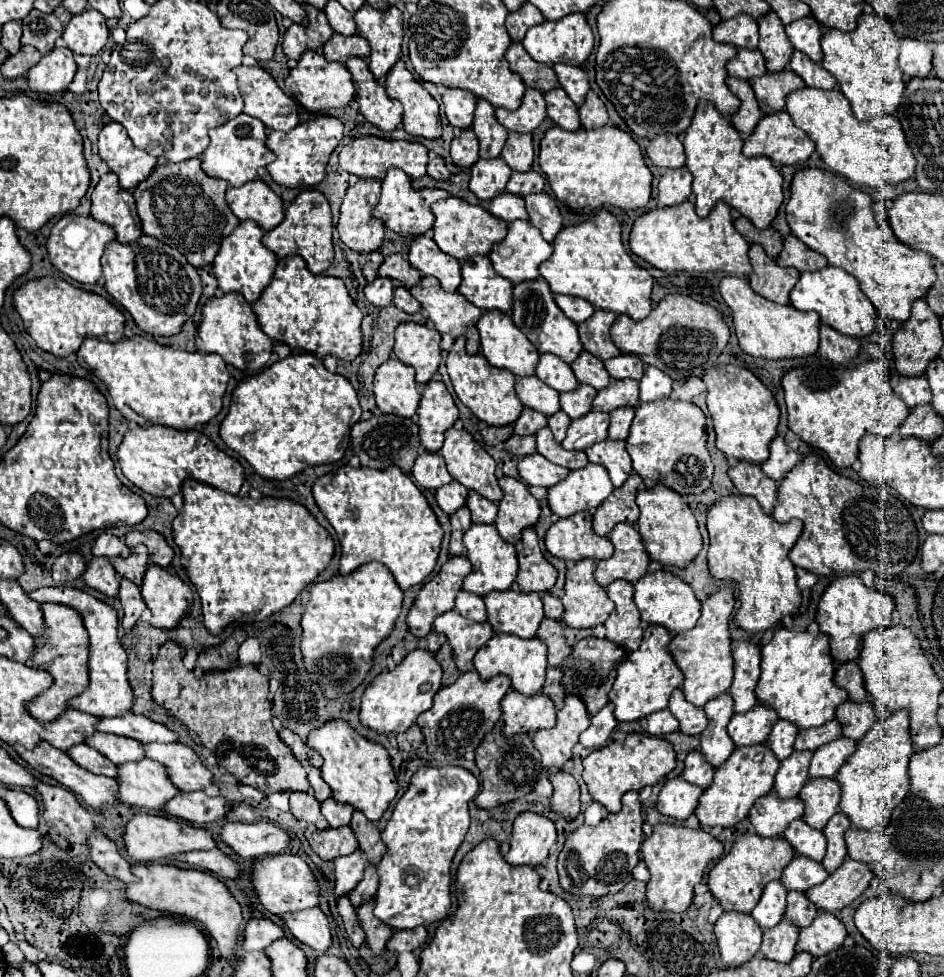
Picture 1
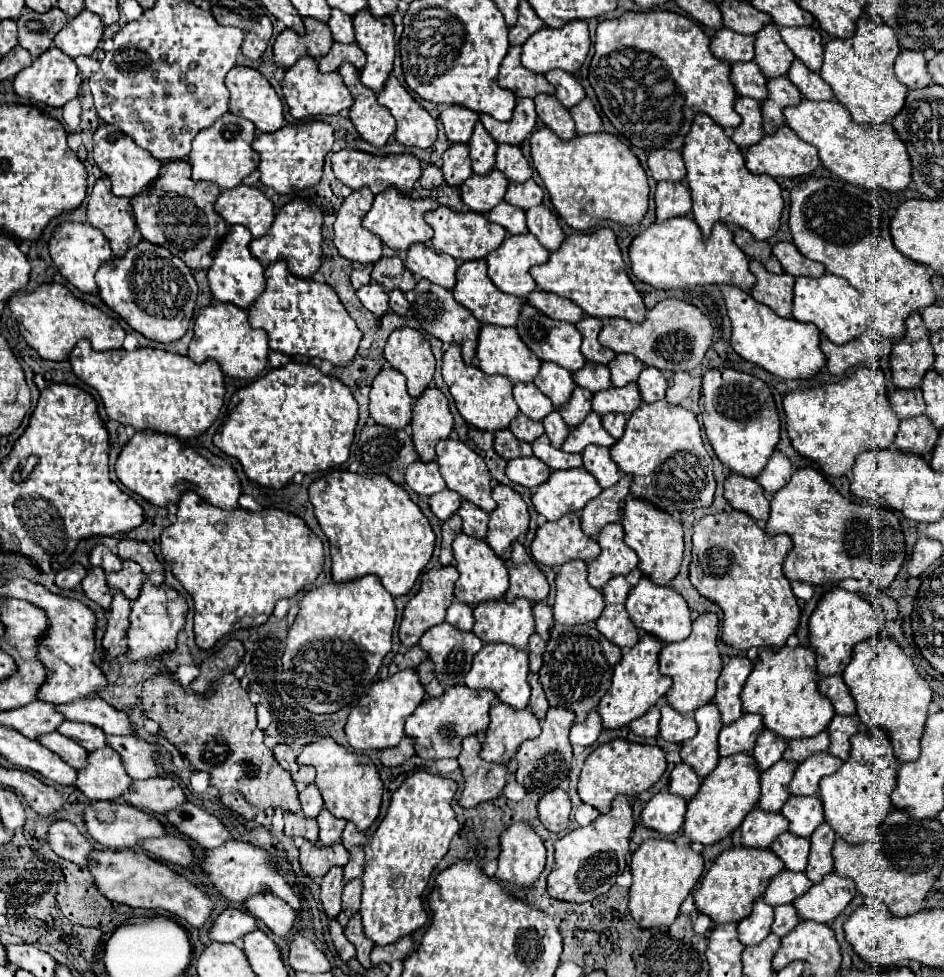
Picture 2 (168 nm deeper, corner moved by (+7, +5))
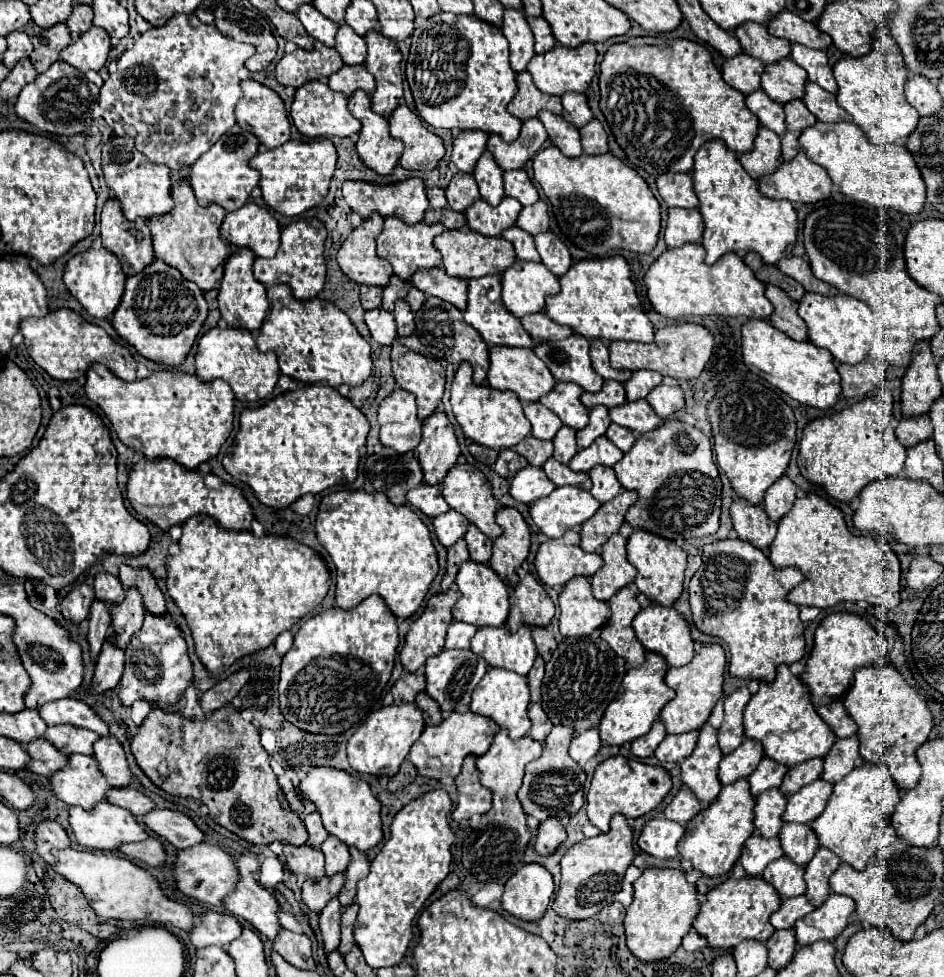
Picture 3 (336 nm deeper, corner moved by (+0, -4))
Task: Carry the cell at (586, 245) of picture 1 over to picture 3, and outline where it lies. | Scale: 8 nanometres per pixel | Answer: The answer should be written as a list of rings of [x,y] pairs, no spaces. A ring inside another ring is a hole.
[[[622,256],[576,260],[570,270],[560,276],[560,292],[548,296],[546,314],[554,322],[570,326],[584,338],[634,342],[652,342],[654,338],[654,328],[640,310],[640,300],[630,278],[630,266]]]

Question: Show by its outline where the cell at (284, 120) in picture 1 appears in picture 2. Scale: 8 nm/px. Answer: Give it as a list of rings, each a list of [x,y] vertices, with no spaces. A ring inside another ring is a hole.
[[[233,67],[225,79],[225,85],[231,91],[231,113],[253,121],[261,133],[273,133],[285,125],[283,103],[259,71],[249,67]]]

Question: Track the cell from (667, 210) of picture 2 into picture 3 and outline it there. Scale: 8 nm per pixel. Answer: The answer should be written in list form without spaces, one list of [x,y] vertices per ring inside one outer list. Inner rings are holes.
[[[686,208],[668,210],[668,222],[664,232],[668,246],[682,246],[684,242],[700,242],[702,230],[704,224],[698,210],[686,210]]]

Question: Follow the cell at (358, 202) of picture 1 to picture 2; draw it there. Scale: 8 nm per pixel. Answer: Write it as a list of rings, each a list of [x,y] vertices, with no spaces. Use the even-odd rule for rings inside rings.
[[[369,187],[353,191],[341,205],[333,231],[333,243],[341,257],[353,263],[377,263],[381,259],[383,243],[377,235],[369,233],[361,221],[373,205],[373,193]]]

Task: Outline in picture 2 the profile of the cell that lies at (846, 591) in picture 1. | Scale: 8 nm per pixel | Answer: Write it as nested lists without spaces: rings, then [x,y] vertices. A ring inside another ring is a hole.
[[[833,587],[831,591],[827,591],[809,619],[809,645],[813,647],[813,651],[817,651],[817,673],[823,677],[841,675],[851,659],[853,647],[869,637],[877,637],[883,625],[883,611],[857,593],[845,591],[841,587]]]

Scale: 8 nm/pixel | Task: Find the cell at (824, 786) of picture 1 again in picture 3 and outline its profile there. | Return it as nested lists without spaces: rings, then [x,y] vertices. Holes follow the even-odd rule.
[[[786,822],[778,834],[784,854],[798,864],[806,866],[812,856],[818,850],[818,840],[816,832],[812,830],[810,824],[798,824],[798,822]]]

